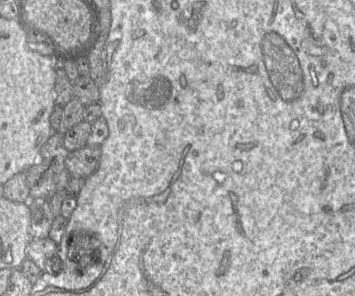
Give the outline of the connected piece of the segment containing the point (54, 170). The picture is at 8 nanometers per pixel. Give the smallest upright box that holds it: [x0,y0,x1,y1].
[25,132,70,200]

